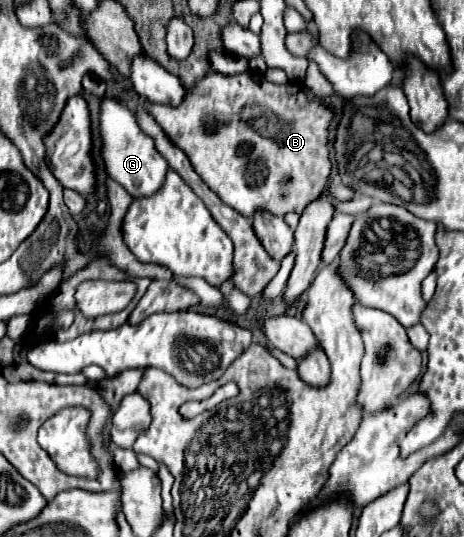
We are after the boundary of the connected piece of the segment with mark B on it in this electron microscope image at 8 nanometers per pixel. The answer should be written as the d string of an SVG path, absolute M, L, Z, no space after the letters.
M241 73L235 77L209 75L185 91L187 93L179 107L145 101L143 111L153 115L165 135L185 151L193 169L221 197L221 201L245 217L253 217L257 207L283 217L289 211L301 215L309 201L321 195L331 171L327 133L333 121L333 113L321 101L311 99L297 85L273 85L257 73Z

